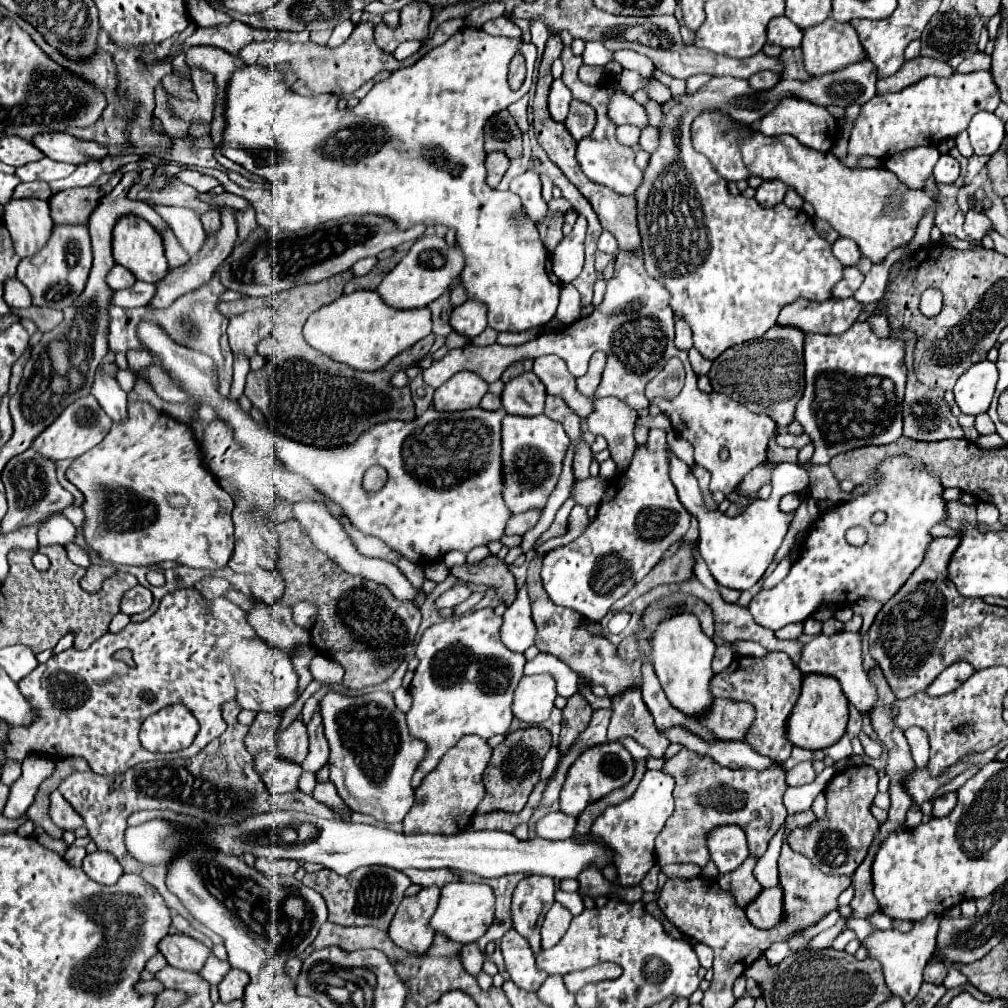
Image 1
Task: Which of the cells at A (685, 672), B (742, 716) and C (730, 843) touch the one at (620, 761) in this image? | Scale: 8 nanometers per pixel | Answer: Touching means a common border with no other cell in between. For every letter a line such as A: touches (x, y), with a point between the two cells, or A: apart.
A: apart
B: apart
C: apart

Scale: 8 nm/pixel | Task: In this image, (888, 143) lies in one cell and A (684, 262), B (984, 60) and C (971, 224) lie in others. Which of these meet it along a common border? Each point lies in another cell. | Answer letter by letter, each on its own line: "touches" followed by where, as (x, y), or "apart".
A: touches (868, 100)
B: touches (971, 71)
C: apart

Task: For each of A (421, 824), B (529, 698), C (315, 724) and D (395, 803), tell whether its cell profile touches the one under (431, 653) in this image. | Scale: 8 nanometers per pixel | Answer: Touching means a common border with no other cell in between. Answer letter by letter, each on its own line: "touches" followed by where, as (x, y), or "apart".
A: touches (447, 751)
B: touches (513, 695)
C: apart
D: touches (416, 739)

